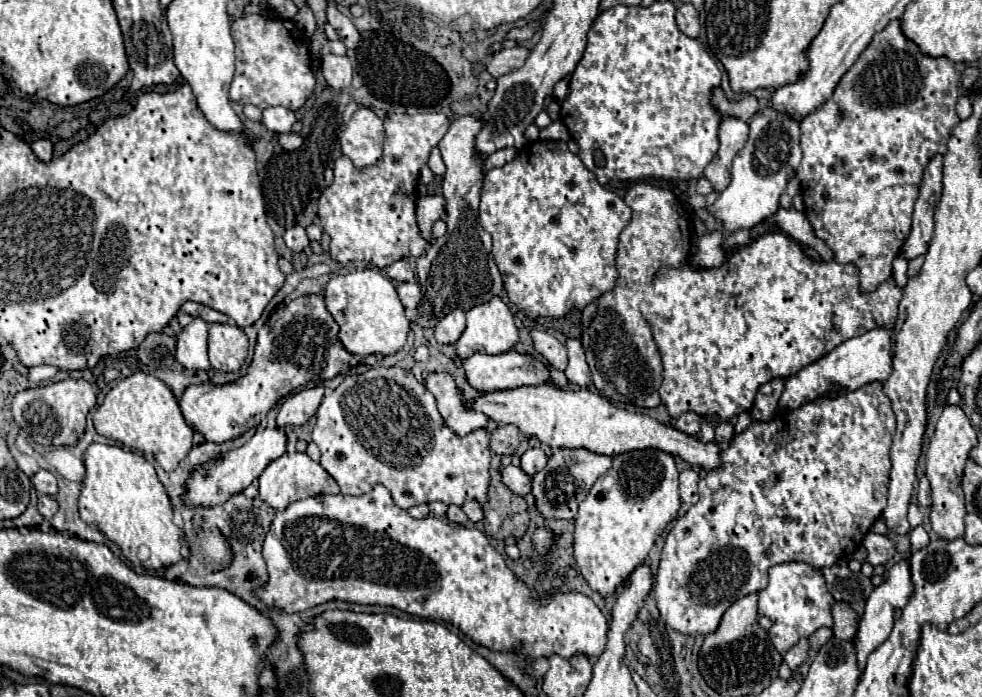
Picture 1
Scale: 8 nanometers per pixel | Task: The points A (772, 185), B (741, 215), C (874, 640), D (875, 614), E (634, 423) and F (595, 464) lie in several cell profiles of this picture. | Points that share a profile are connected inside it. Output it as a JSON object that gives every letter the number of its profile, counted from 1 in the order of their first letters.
{"A":1,"B":1,"C":2,"D":2,"E":3,"F":4}

